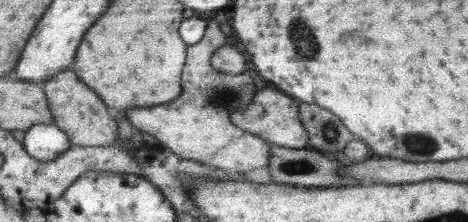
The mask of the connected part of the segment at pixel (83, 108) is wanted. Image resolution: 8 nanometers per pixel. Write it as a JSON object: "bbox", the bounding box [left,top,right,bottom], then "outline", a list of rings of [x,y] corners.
{"bbox":[43,67,119,147],"outline":[[[72,67],[57,73],[43,85],[45,96],[56,124],[74,145],[104,147],[119,139],[119,125],[109,114],[100,97],[73,72]]]}

